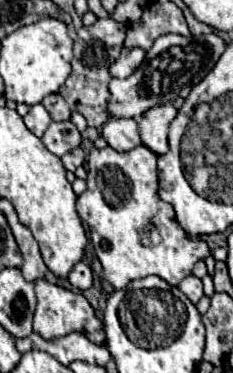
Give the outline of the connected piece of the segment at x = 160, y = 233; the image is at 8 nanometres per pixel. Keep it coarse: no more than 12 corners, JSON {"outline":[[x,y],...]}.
{"outline":[[93,147],[77,213],[123,289],[211,255],[157,197],[157,155]]}

